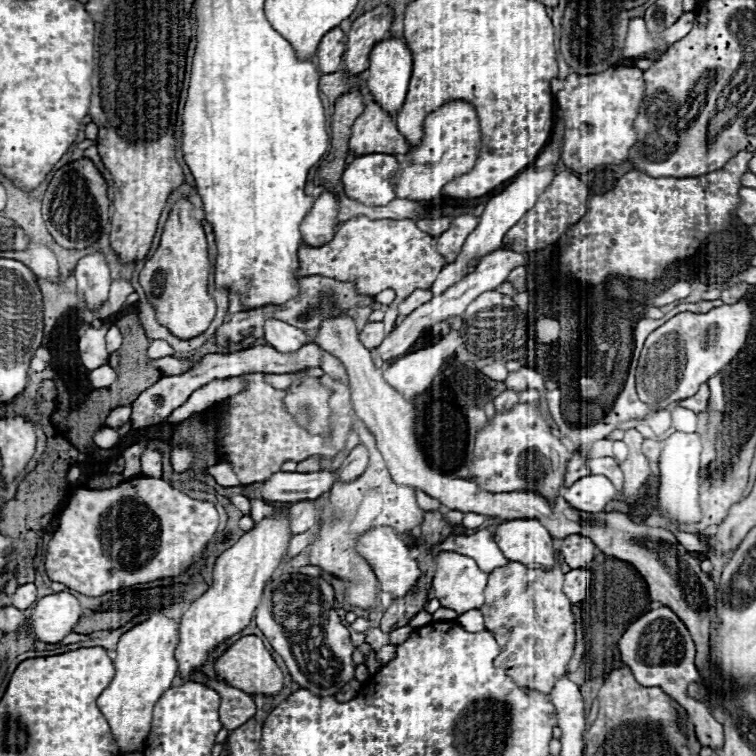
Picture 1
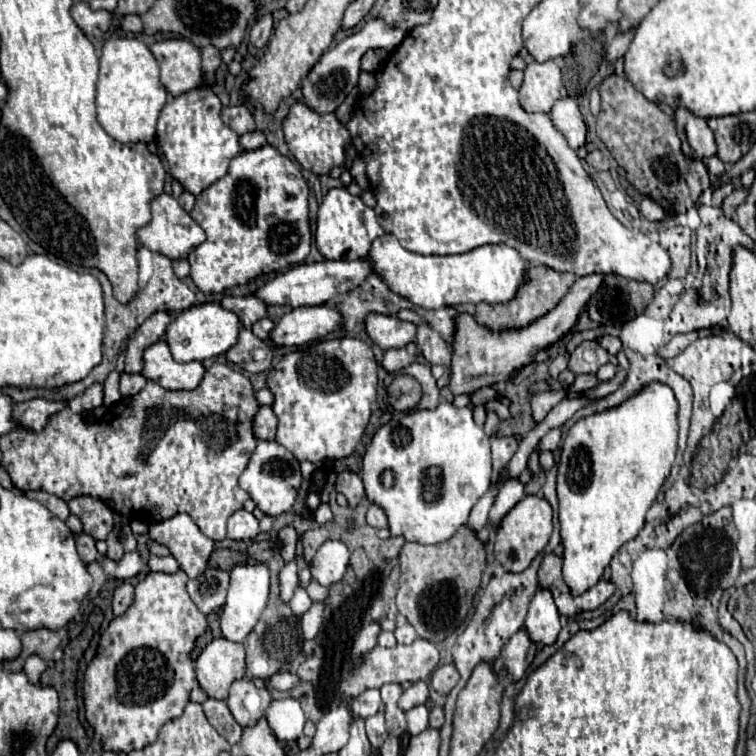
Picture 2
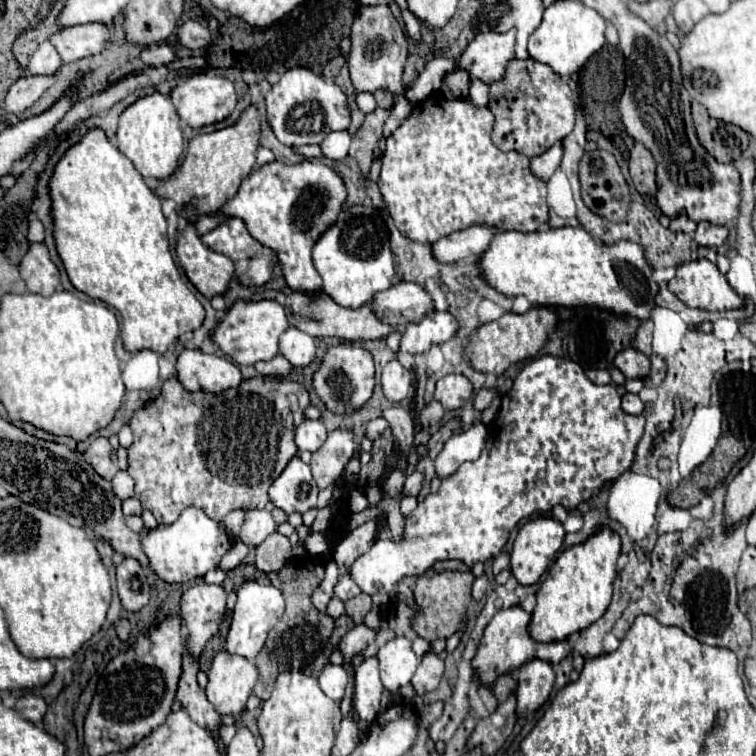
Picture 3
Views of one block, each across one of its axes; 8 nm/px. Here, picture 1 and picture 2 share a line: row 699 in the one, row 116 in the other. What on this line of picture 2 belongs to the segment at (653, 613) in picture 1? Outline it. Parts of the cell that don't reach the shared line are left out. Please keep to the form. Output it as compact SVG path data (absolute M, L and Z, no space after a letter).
M684 108L674 110L674 126L682 140L682 154L692 160L706 160L716 156L714 134L704 118L692 116Z

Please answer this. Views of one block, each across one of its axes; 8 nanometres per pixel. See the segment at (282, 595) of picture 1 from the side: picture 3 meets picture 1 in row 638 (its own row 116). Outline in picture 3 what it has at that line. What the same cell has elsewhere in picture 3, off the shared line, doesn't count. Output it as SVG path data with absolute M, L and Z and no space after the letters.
M310 68L288 70L266 94L268 122L276 138L286 146L320 144L334 130L348 130L350 108L344 90L336 82L328 82Z

